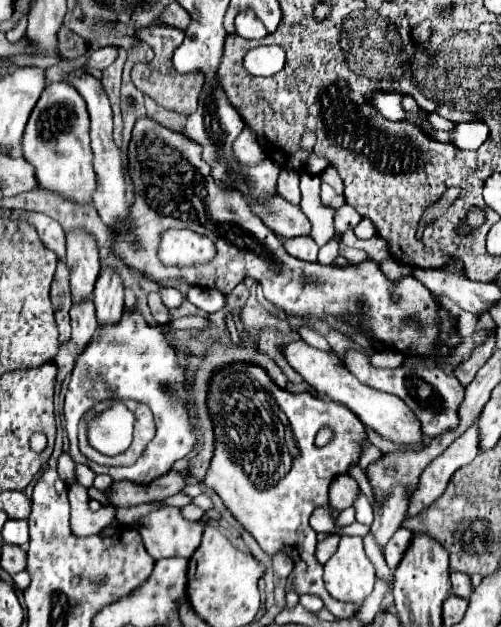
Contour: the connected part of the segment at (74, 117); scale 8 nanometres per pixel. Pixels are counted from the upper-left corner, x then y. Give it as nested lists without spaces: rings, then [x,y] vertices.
[[[52,83],[38,99],[22,141],[22,151],[28,163],[36,167],[36,177],[42,189],[58,191],[74,201],[90,203],[94,191],[92,149],[90,149],[90,119],[80,93],[68,83]]]

